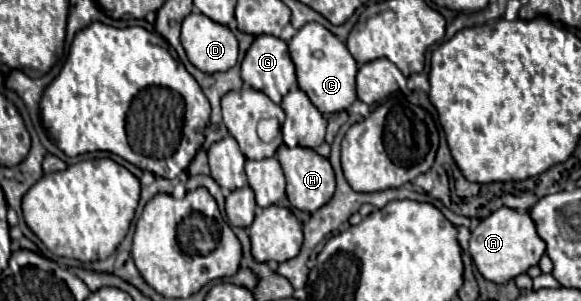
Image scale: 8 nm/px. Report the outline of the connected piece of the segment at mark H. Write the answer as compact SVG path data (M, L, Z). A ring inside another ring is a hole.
M281 145L279 151L277 151L277 159L283 167L285 177L287 177L287 199L295 209L313 213L333 197L333 193L335 193L335 175L333 175L331 163L325 157L317 155L313 149L303 149L303 147L289 149L289 147Z

